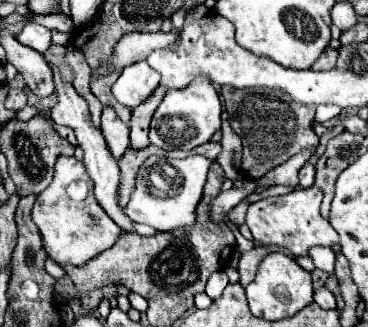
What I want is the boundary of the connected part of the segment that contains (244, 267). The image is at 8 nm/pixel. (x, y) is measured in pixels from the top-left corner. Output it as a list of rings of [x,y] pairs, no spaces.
[[[255,246],[253,250],[241,254],[241,260],[239,260],[239,274],[241,274],[241,286],[247,286],[249,282],[253,282],[255,278],[255,272],[261,264],[261,260],[269,254],[271,250],[267,250],[265,246]]]

